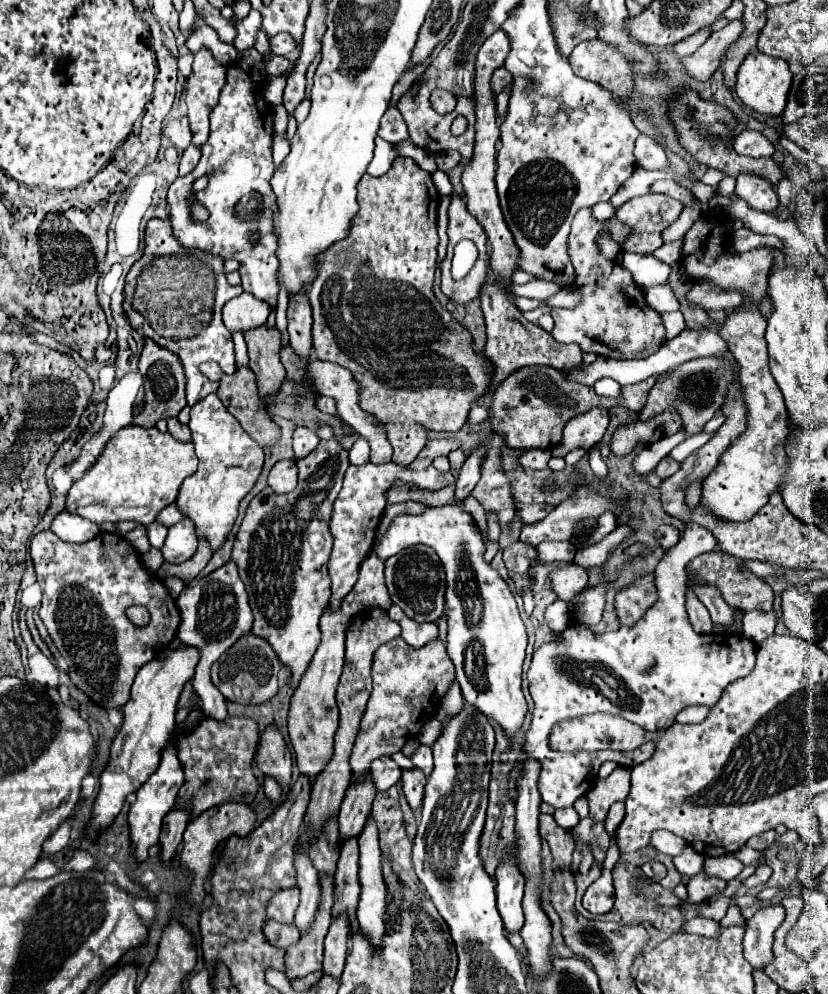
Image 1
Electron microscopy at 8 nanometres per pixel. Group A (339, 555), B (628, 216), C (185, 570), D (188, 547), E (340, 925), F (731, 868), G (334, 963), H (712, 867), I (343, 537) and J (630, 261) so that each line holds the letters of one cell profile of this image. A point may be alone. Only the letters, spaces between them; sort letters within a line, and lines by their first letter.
A I
B
C
D
E G
F H
J

